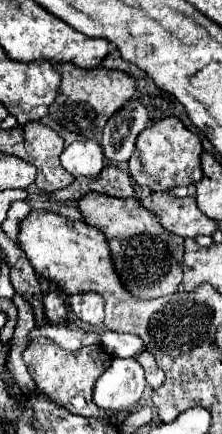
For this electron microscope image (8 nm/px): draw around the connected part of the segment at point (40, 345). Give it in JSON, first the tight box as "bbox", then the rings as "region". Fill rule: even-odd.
{"bbox":[24,337,112,417],"region":[[[48,337],[32,339],[24,351],[24,363],[28,367],[28,373],[36,381],[38,389],[46,397],[56,401],[56,405],[68,409],[74,415],[84,415],[84,417],[108,417],[108,413],[104,413],[104,409],[100,409],[92,401],[92,389],[96,379],[104,373],[104,369],[108,369],[110,361],[112,359],[100,349],[100,345],[88,345],[74,353],[68,353]]]}

